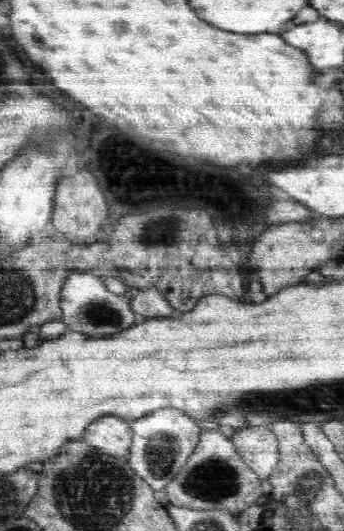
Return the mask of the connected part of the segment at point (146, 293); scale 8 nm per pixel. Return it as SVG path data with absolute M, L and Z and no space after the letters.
M154 287L140 290L131 299L130 308L140 319L167 318L169 316L179 316L181 313L173 309L164 295Z

